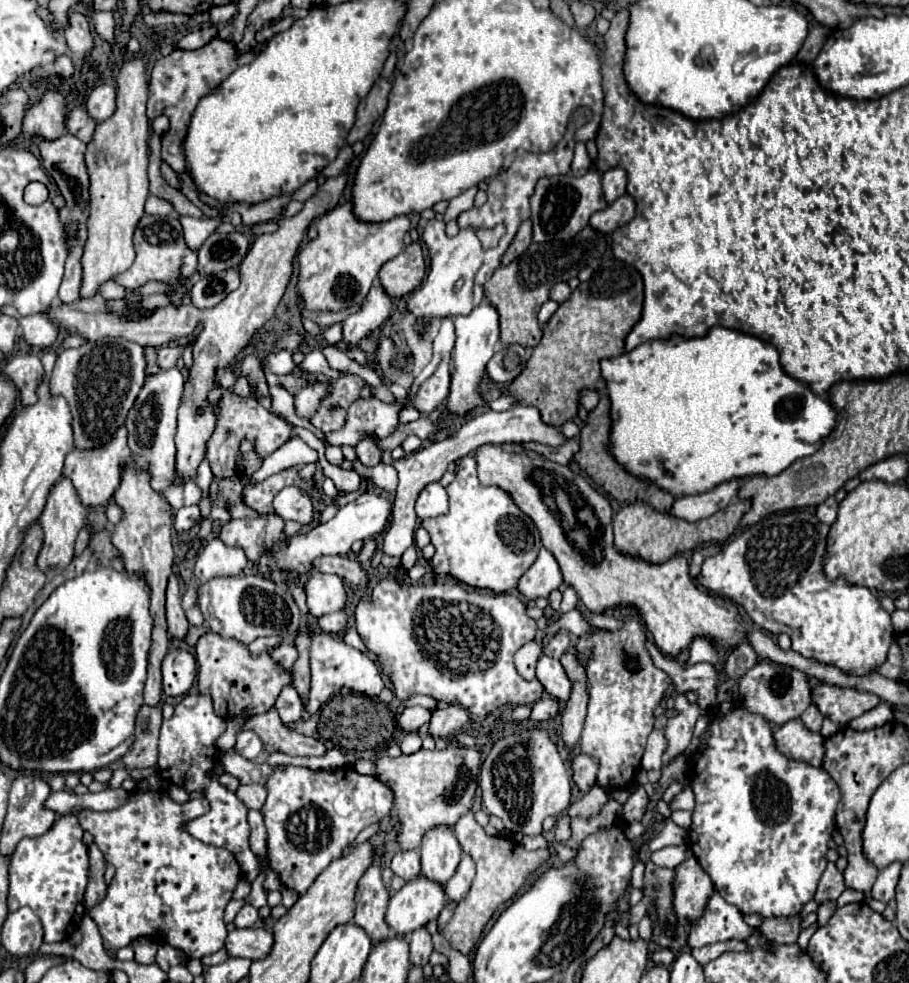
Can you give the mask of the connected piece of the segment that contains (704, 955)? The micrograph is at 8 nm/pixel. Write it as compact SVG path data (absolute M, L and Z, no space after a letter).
M729 940L729 942L717 942L717 944L709 944L709 946L703 946L703 948L693 948L691 954L693 958L699 962L699 964L709 964L711 960L715 960L717 956L721 956L723 952L727 950L743 950L747 948L743 942L737 942L737 940Z

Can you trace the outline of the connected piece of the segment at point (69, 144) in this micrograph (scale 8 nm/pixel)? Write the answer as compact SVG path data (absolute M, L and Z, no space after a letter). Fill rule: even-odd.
M65 134L59 140L47 142L47 140L39 140L39 150L41 150L41 166L43 170L49 174L49 178L57 184L59 194L65 198L65 206L59 208L59 220L63 222L67 236L65 242L69 246L69 254L67 254L67 262L65 262L65 276L59 288L59 298L63 300L63 304L71 304L77 302L81 298L79 288L81 288L81 276L83 276L83 268L81 268L81 254L83 254L83 246L87 242L87 218L89 218L89 174L87 174L87 166L85 166L85 142L81 142L79 138Z

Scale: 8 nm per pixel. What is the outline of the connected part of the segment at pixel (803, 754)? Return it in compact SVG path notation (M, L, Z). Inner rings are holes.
M799 718L775 730L775 740L779 744L779 752L783 752L785 756L791 756L793 760L803 760L811 766L823 764L825 738L819 732L811 732L809 728L805 728Z

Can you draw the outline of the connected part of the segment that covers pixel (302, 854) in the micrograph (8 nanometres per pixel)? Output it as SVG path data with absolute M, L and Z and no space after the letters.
M273 766L273 774L263 782L263 786L267 788L267 800L265 800L265 806L261 808L261 814L263 814L263 820L265 820L265 828L267 828L267 856L269 856L269 862L271 862L271 868L281 876L281 882L291 888L291 890L297 890L299 894L307 892L309 886L315 882L315 878L331 864L331 860L343 856L343 850L357 838L357 834L371 826L373 822L379 822L387 816L387 808L391 808L391 788L387 788L383 782L379 782L375 776L361 776L357 772L353 772L351 766L343 766L339 770L307 770L307 768L299 768L299 766Z

